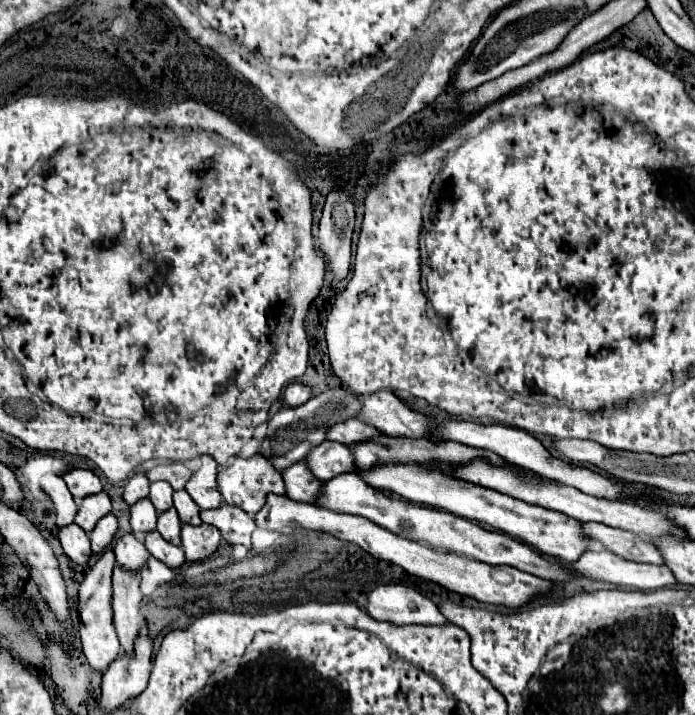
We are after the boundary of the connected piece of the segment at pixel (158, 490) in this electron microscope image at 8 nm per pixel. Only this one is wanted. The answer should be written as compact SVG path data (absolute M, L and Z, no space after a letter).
M160 480L160 482L154 482L150 484L150 500L154 504L154 508L158 512L166 512L168 508L172 508L172 486L168 486L168 482Z

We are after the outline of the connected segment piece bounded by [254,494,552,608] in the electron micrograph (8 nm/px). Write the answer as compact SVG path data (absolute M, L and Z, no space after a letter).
M268 494L266 498L266 506L262 506L256 516L256 526L258 528L266 528L266 530L280 530L284 526L294 526L294 528L306 528L306 530L322 530L328 532L340 540L348 540L358 544L360 548L364 548L366 552L370 552L376 558L394 562L398 566L402 566L406 572L438 582L442 586L446 586L448 590L454 590L462 596L472 596L480 602L490 602L490 604L504 604L510 608L522 606L526 604L534 594L538 592L546 592L552 588L552 584L548 580L542 580L538 576L520 572L516 568L510 566L490 566L484 564L480 560L472 560L466 556L458 556L454 552L438 552L432 546L414 542L414 540L404 540L388 530L384 530L382 526L370 522L368 518L362 516L352 516L352 514L340 514L340 512L332 512L326 508L320 508L316 504L308 504L308 502L296 502L290 500L288 496L278 496L278 494Z

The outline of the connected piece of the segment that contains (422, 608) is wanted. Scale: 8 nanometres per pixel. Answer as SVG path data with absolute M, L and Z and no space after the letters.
M380 584L368 592L368 614L376 620L392 624L444 624L448 622L438 606L402 584Z

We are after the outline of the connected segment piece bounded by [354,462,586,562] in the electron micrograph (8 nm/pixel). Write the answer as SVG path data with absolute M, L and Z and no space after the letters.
M388 462L388 466L372 466L372 470L354 470L364 482L368 482L374 488L386 488L410 502L426 504L434 508L444 508L446 512L452 512L456 516L488 524L496 530L502 530L508 536L518 538L520 542L530 544L538 552L546 556L560 558L562 562L578 560L580 554L586 550L586 538L580 530L580 522L564 516L562 512L546 510L534 504L528 504L524 500L506 496L502 492L482 488L476 484L468 484L464 480L458 480L454 476L446 476L442 472L436 472L432 468L424 470L424 466L412 466L410 462Z

